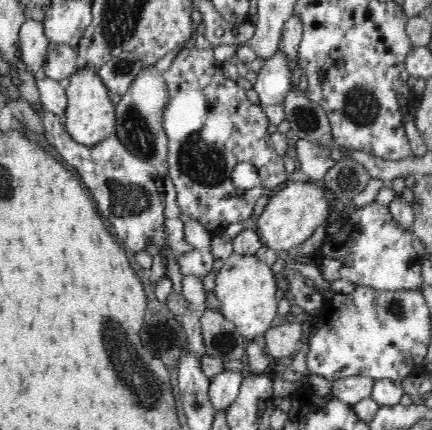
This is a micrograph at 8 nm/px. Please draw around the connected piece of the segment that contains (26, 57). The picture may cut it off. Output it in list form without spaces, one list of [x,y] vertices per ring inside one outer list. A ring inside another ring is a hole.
[[[29,19],[22,24],[19,30],[19,48],[22,62],[30,74],[41,75],[49,44],[43,22]]]

